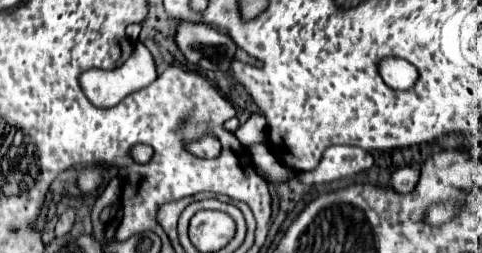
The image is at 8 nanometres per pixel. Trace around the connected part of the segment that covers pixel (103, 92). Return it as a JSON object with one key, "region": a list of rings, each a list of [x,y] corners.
{"region":[[[137,42],[135,44],[135,50],[131,54],[131,58],[123,64],[123,68],[115,68],[115,70],[87,70],[83,76],[81,76],[81,86],[83,86],[83,92],[85,96],[91,100],[91,104],[99,106],[99,108],[111,108],[115,104],[119,104],[123,98],[127,98],[129,94],[149,86],[155,78],[157,78],[157,66],[155,66],[155,58],[153,54],[147,50],[145,44]]]}

